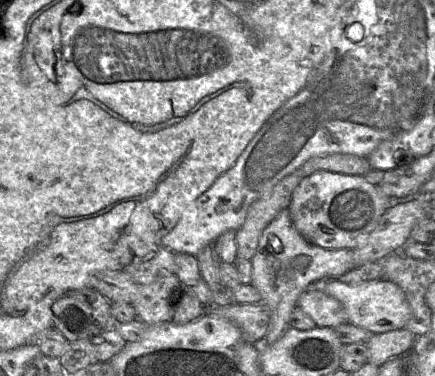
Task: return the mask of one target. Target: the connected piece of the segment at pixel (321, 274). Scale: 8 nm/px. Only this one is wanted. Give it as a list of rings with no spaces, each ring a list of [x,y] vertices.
[[[283,209],[263,230],[251,259],[252,281],[270,314],[262,343],[271,345],[290,328],[291,313],[299,296],[315,282],[338,278],[354,269],[353,249],[326,249],[310,243],[294,227],[288,209]]]

